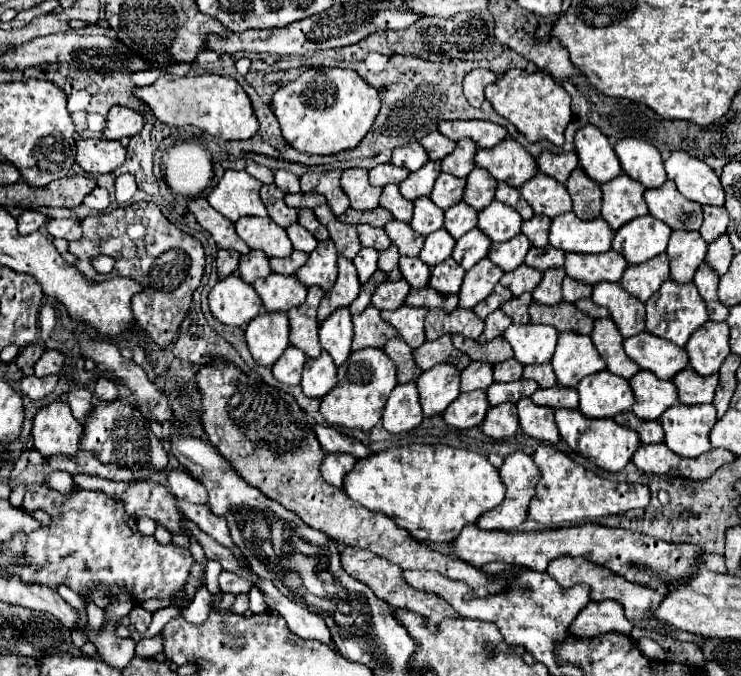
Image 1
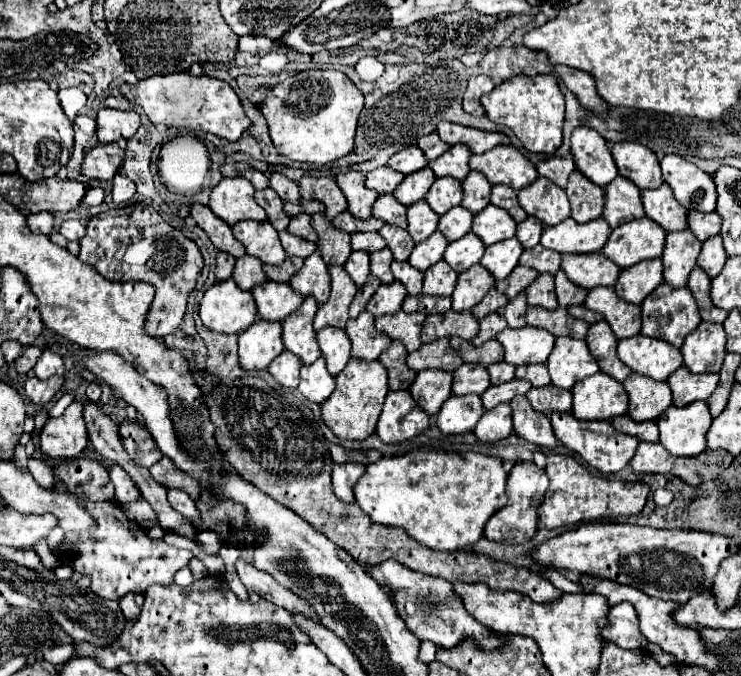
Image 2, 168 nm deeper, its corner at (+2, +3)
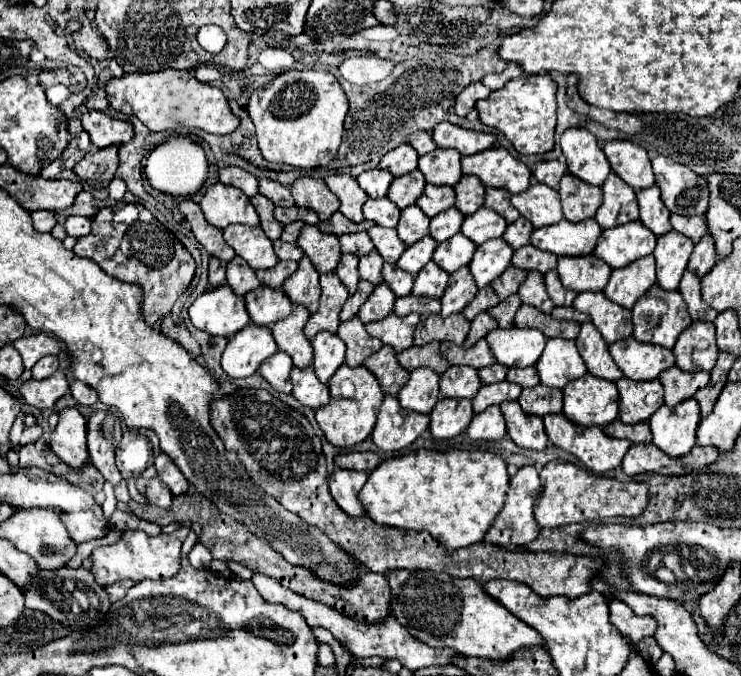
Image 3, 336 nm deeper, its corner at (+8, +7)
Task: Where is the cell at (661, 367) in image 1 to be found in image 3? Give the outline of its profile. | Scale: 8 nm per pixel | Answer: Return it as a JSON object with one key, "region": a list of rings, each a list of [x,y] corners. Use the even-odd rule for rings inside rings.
{"region":[[[630,337],[612,343],[608,349],[618,369],[632,381],[652,381],[674,365],[674,353],[670,349],[640,343]]]}

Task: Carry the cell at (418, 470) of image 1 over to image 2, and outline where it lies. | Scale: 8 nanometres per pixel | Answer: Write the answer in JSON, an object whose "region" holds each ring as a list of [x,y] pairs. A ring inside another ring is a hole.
{"region":[[[418,449],[404,455],[384,455],[376,463],[366,465],[364,475],[354,485],[354,497],[360,509],[380,525],[400,527],[418,543],[436,551],[456,551],[474,545],[484,531],[486,521],[506,505],[504,485],[508,473],[502,467],[502,459],[488,457],[482,453],[446,453]]]}

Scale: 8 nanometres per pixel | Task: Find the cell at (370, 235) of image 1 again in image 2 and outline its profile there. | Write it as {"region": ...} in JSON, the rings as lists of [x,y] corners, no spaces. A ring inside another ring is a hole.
{"region":[[[378,231],[372,233],[352,233],[352,249],[362,249],[368,253],[380,251],[386,247],[386,241],[380,237]]]}

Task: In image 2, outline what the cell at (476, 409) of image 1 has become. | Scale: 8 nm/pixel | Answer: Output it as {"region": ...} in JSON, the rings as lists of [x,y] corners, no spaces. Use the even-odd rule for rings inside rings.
{"region":[[[452,395],[444,401],[436,423],[442,433],[464,433],[476,427],[482,413],[484,407],[480,395]]]}

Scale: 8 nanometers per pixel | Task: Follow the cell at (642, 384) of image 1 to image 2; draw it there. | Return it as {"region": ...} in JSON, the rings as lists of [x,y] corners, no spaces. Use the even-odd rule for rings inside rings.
{"region":[[[632,373],[624,387],[630,395],[630,417],[638,421],[658,419],[672,405],[672,391],[666,381],[654,381],[640,373]]]}

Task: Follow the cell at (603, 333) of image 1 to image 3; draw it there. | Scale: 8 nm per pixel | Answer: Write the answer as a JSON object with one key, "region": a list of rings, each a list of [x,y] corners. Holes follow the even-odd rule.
{"region":[[[584,323],[578,337],[576,337],[576,347],[588,367],[588,373],[594,377],[606,379],[606,381],[618,381],[622,377],[622,371],[616,367],[608,353],[608,345],[604,343],[600,331],[592,323]]]}

